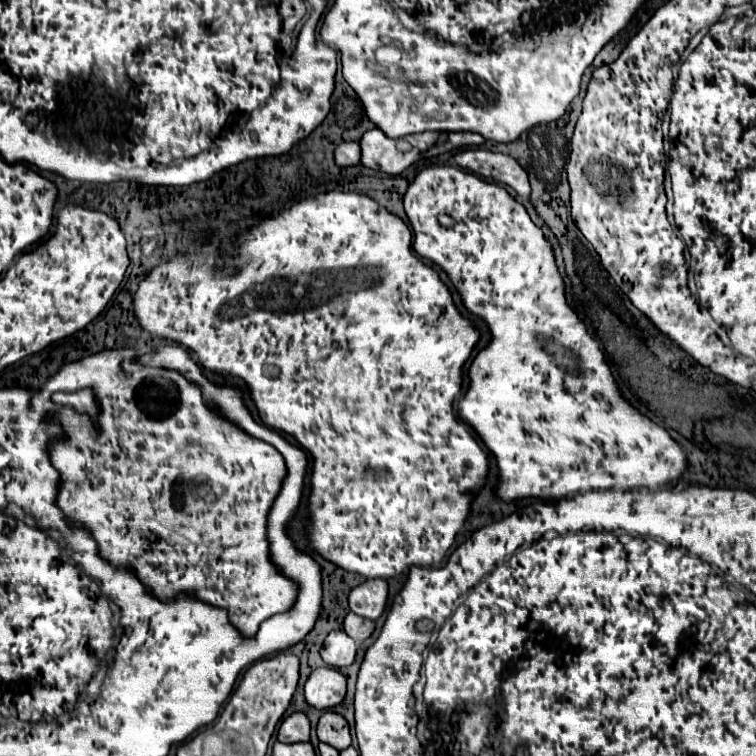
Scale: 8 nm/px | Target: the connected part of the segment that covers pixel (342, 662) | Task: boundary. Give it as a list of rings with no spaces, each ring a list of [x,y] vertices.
[[[332,631],[326,637],[326,641],[320,649],[320,655],[322,655],[324,663],[334,669],[350,667],[356,657],[356,643],[344,631]]]

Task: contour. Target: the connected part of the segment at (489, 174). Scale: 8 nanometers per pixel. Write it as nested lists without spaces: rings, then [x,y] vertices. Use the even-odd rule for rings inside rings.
[[[466,149],[454,155],[454,161],[484,179],[492,179],[496,183],[512,187],[520,197],[530,197],[530,185],[524,169],[518,165],[514,157],[492,153],[488,149]]]

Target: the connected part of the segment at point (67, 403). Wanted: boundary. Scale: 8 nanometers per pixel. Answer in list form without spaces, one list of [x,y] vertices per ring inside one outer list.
[[[80,389],[80,391],[74,391],[74,393],[54,393],[52,395],[52,403],[60,403],[64,407],[70,407],[78,413],[86,413],[92,417],[92,421],[96,421],[98,413],[100,413],[100,403],[96,401],[96,395],[92,389]]]

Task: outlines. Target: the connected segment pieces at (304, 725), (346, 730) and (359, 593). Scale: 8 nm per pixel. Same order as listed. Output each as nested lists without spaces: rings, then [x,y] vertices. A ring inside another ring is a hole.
[[[292,713],[278,729],[280,743],[302,743],[310,741],[310,723],[304,713]]]
[[[326,711],[316,727],[316,735],[322,743],[332,745],[334,749],[342,751],[350,747],[350,727],[346,719],[334,711]]]
[[[384,579],[364,581],[362,585],[354,587],[348,597],[350,611],[372,621],[376,621],[384,613],[386,601],[388,601],[388,585]]]

